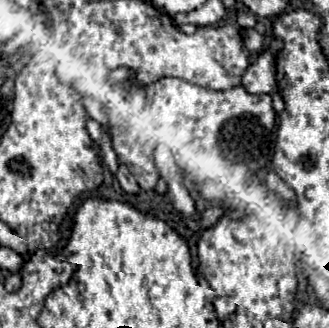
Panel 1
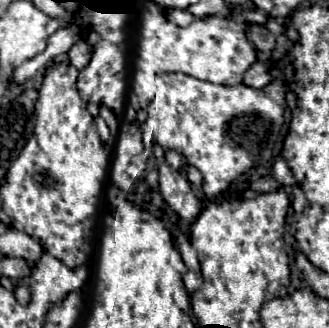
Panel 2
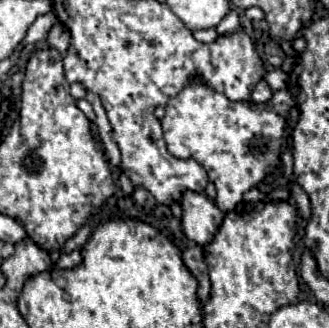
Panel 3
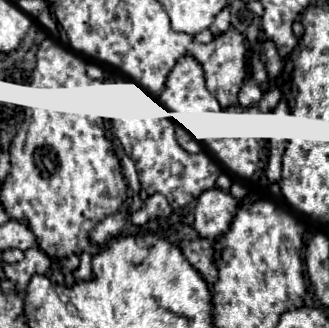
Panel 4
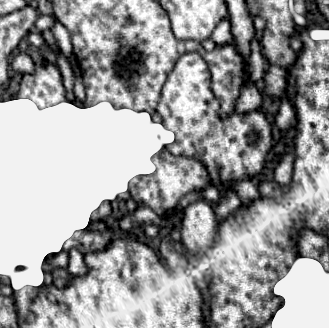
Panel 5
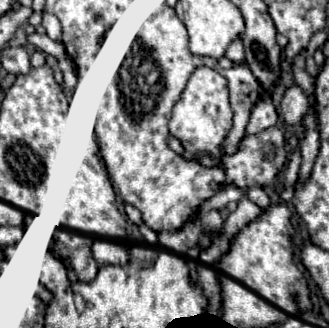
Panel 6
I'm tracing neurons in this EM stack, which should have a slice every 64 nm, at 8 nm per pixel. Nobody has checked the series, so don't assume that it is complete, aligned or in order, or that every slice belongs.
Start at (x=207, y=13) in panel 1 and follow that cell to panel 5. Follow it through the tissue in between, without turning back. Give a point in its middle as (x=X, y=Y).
(x=221, y=37)

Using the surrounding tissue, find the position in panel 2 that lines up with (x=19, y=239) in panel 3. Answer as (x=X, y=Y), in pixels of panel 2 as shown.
(x=40, y=255)

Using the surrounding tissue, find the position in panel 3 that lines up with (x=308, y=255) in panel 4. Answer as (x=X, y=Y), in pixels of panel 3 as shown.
(x=297, y=259)

